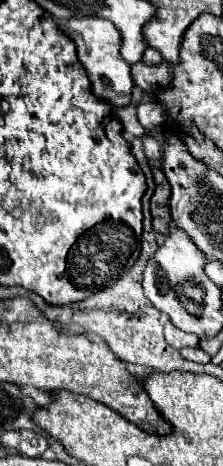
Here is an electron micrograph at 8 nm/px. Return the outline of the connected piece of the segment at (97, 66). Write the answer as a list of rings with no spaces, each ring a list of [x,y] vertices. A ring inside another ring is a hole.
[[[72,17],[68,19],[60,31],[70,37],[76,45],[76,53],[80,63],[84,65],[88,79],[92,83],[92,93],[114,105],[114,107],[126,107],[132,101],[132,77],[130,77],[130,65],[120,57],[120,33],[118,29],[102,17]]]

